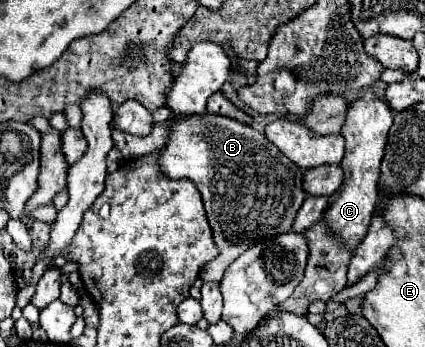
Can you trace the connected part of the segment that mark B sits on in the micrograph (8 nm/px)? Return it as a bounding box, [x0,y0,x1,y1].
[159,114,305,282]

